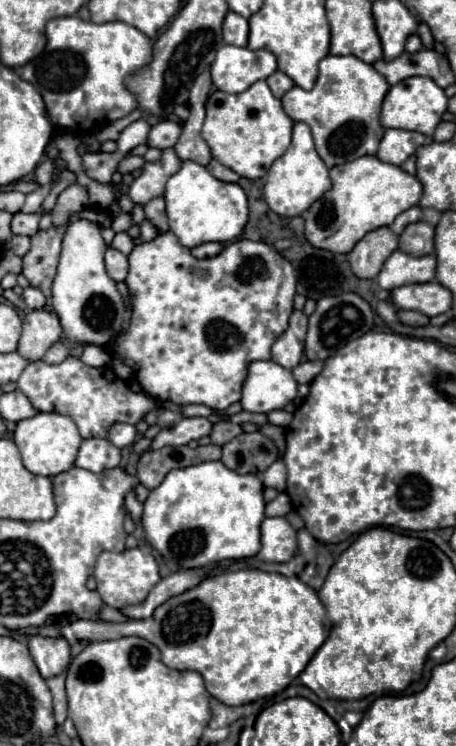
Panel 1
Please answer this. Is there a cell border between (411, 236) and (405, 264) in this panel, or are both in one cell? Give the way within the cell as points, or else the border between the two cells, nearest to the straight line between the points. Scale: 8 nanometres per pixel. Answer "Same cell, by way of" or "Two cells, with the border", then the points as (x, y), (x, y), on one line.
Two cells, with the border (398, 250), (403, 251), (404, 253), (408, 253), (408, 255), (413, 255), (414, 257), (423, 257), (424, 255), (435, 254)

